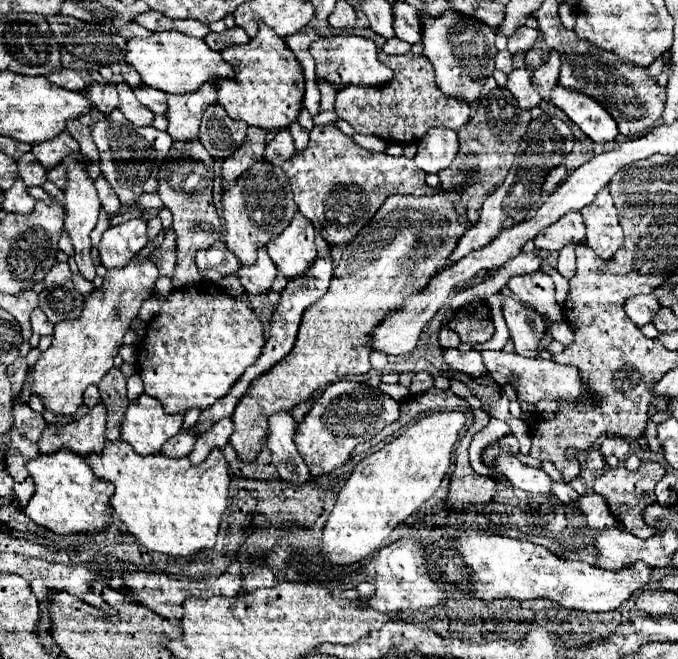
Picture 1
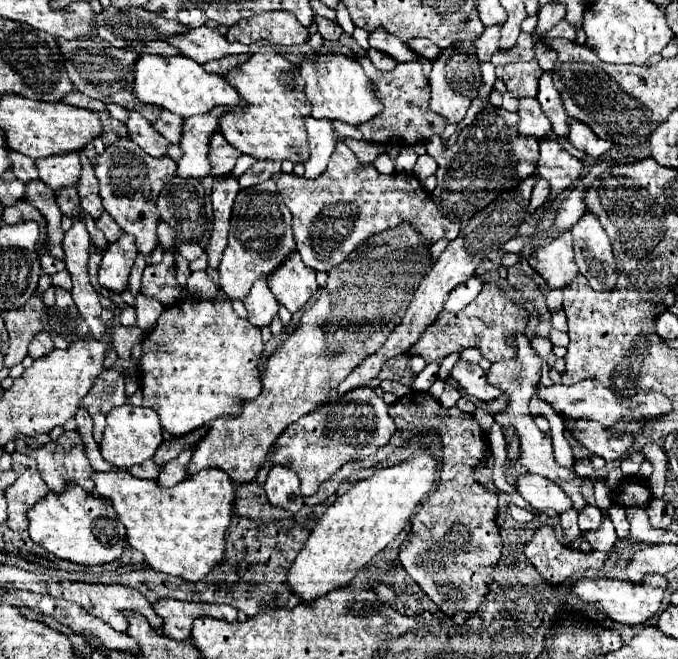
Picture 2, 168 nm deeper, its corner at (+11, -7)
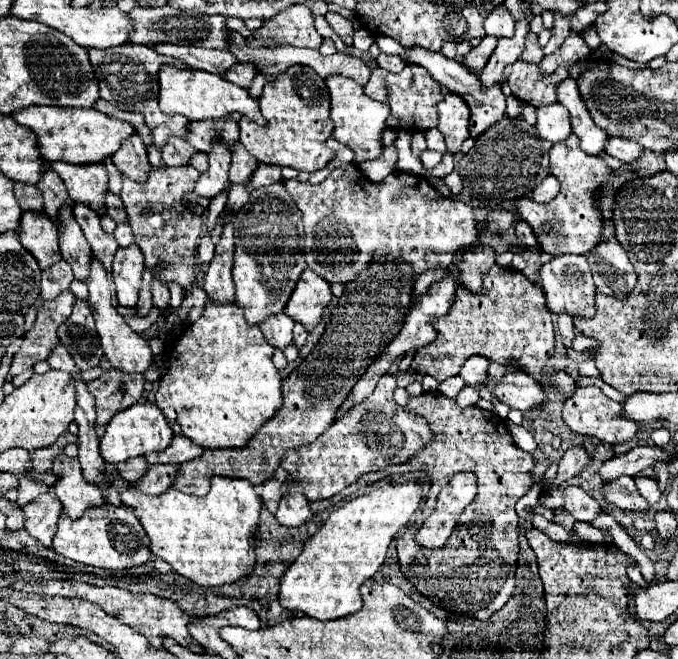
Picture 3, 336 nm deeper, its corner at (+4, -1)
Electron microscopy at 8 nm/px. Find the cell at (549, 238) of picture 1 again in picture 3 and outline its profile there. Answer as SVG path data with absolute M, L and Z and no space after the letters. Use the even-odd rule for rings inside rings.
M585 255L553 257L551 261L541 265L539 277L541 277L541 283L543 283L545 297L547 297L547 307L551 311L555 311L555 313L567 311L569 315L595 315L595 305L593 305L595 285L593 285L591 271L589 271Z

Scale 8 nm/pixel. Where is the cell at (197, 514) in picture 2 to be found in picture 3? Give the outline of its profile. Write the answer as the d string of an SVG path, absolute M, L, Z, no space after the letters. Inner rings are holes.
M215 475L209 493L203 497L187 495L179 489L163 495L145 495L135 485L127 485L119 497L125 505L133 507L135 517L151 539L151 553L167 561L175 573L189 581L203 587L217 587L253 571L253 539L259 523L261 497L249 481Z

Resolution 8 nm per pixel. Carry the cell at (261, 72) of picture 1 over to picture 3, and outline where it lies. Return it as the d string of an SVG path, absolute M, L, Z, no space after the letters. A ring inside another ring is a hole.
M293 65L285 73L265 83L259 97L259 107L263 117L267 119L267 125L257 125L247 117L241 117L237 121L241 131L239 139L245 149L253 157L257 157L257 161L281 167L289 165L297 171L311 173L325 167L333 159L333 151L325 147L325 141L333 133L329 119L329 93L323 77L319 77L313 69Z

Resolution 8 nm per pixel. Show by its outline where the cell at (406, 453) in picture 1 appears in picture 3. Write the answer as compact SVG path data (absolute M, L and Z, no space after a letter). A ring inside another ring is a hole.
M417 479L389 483L333 509L317 533L305 541L295 563L285 571L279 589L281 605L317 619L339 619L359 611L363 605L359 587L385 561L389 543L407 527L411 515L419 509L421 493L423 483Z

